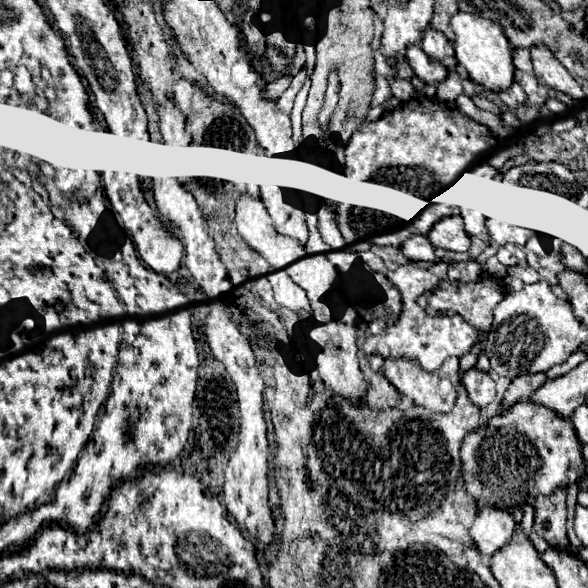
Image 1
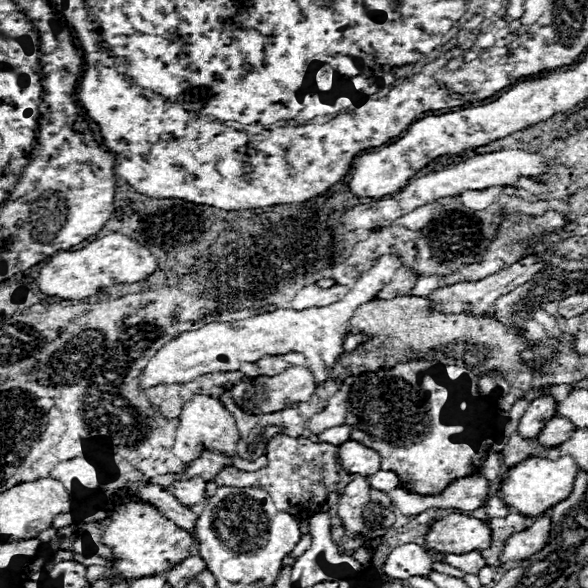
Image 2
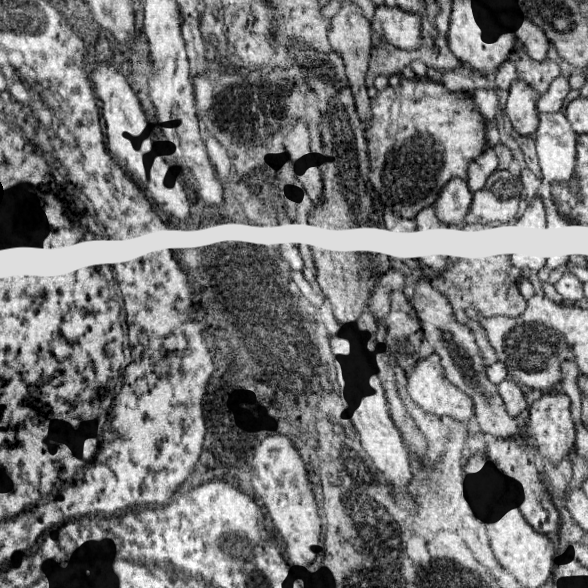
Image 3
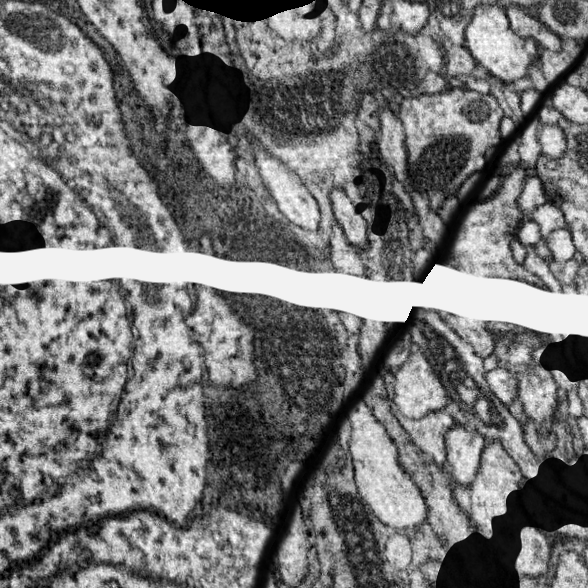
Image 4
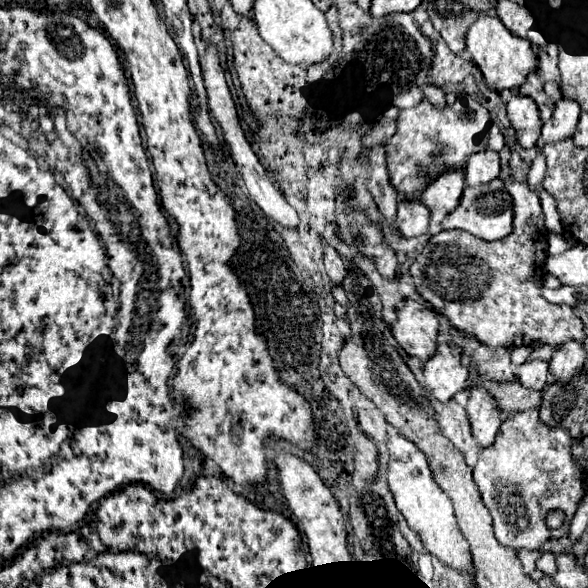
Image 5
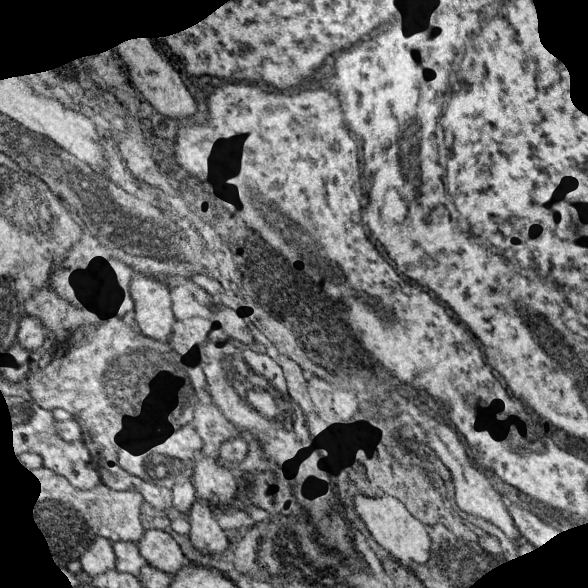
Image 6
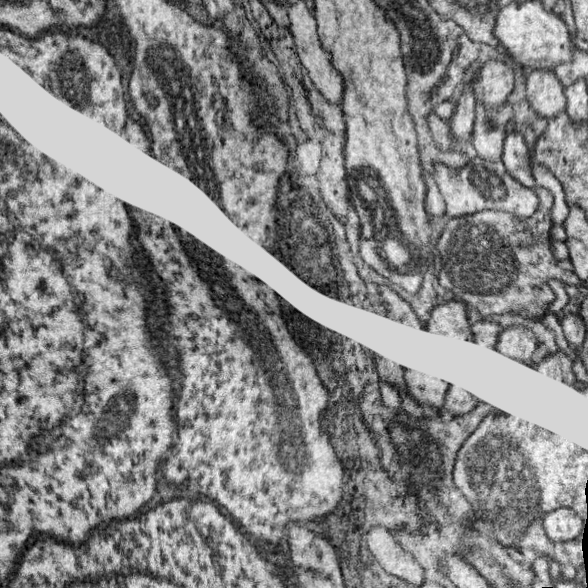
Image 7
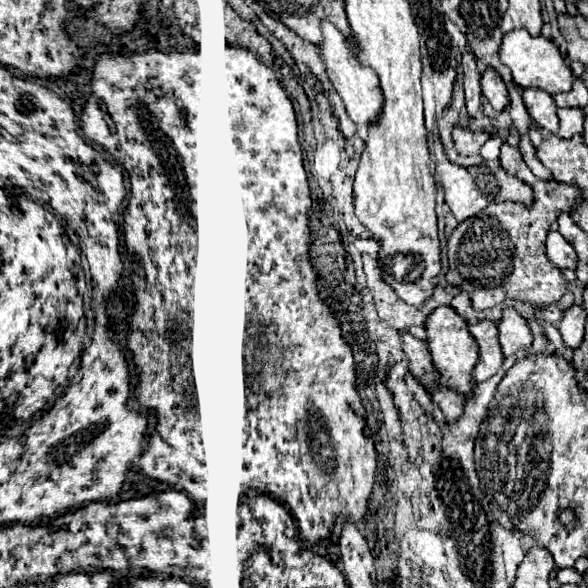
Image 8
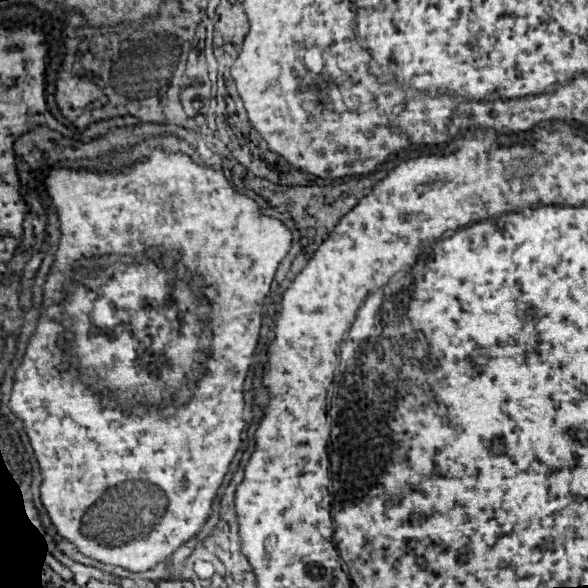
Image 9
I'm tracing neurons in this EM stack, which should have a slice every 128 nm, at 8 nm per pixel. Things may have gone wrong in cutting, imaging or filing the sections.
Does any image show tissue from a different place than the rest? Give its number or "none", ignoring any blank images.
9

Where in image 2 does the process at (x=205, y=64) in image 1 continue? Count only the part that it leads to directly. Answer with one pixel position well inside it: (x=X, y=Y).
(x=509, y=245)

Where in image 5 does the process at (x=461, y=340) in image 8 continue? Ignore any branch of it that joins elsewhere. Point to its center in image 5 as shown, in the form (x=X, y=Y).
(x=415, y=334)

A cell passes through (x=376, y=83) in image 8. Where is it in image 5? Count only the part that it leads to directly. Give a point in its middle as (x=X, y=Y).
(x=288, y=20)

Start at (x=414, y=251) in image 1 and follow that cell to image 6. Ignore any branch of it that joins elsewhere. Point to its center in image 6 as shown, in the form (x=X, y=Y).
(x=232, y=450)

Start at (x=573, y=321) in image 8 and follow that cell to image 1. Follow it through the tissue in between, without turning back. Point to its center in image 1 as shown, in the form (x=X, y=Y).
(x=481, y=389)

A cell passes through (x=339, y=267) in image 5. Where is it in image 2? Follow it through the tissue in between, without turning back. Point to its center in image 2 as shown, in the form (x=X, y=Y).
(x=473, y=298)

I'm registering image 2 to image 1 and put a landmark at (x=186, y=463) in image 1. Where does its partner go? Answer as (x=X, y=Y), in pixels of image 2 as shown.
(x=127, y=192)

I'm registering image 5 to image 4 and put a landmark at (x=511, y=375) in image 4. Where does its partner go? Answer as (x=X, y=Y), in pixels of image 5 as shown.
(x=536, y=369)

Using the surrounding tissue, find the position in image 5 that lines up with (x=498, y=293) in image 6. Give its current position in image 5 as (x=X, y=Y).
(x=116, y=212)

